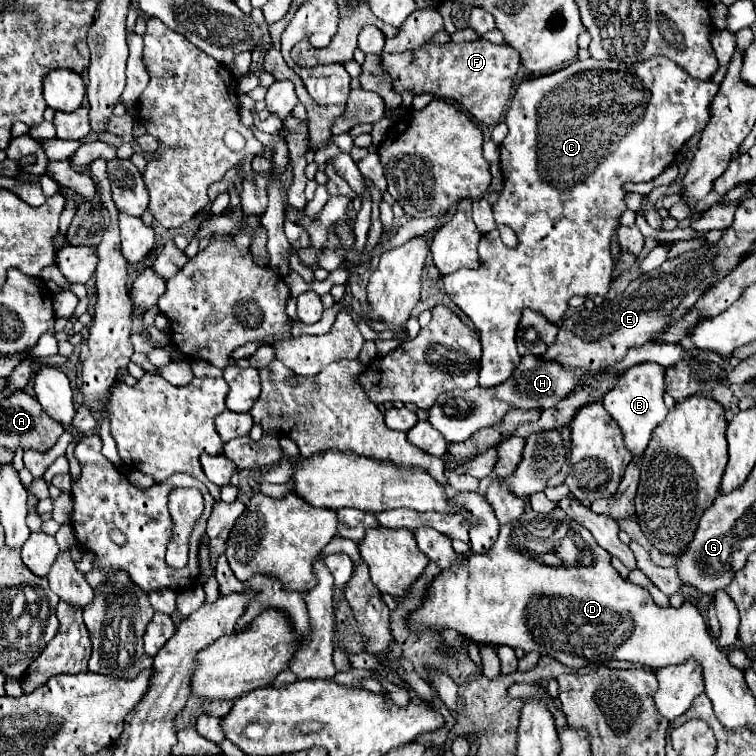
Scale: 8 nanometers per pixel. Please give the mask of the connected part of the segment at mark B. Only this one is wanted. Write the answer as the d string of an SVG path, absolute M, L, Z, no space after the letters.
M651 362L637 364L623 374L623 378L619 380L619 384L613 390L609 390L601 396L605 410L611 414L611 418L621 428L625 448L631 452L633 460L639 460L643 456L643 450L649 444L651 432L667 416L667 408L665 408L663 396L661 396L663 376L665 376L665 368L659 364L651 364Z

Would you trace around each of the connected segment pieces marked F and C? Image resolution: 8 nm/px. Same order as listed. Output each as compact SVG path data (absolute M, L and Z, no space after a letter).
M483 38L459 44L429 42L413 52L381 54L381 60L399 92L431 92L437 98L451 98L485 126L495 126L501 120L511 100L511 86L519 68L519 52L515 48L507 44L491 44Z
M663 56L649 58L645 62L631 64L631 66L625 66L625 64L619 64L619 62L613 62L613 60L593 60L593 58L577 60L577 62L573 62L573 64L569 64L569 66L561 68L561 70L557 70L553 74L547 74L547 76L541 76L541 78L533 78L533 80L525 80L525 82L521 82L517 86L515 96L513 96L511 106L509 106L507 116L505 116L505 124L509 126L509 134L505 136L505 140L499 146L499 152L501 152L501 172L503 172L503 190L501 190L497 202L493 204L493 212L495 212L495 222L497 224L505 224L505 226L513 228L513 232L519 238L519 246L513 248L513 250L505 248L505 244L501 242L497 230L487 232L479 240L479 262L481 262L481 266L475 268L475 270L461 268L459 272L447 274L443 278L445 290L447 290L449 298L473 320L475 328L479 330L481 344L483 344L483 358L481 358L481 370L479 370L479 386L493 388L497 384L503 384L503 380L507 380L511 376L511 372L517 368L521 358L519 358L519 352L517 352L517 346L515 346L515 332L517 332L517 324L519 324L523 308L531 308L535 312L541 312L549 322L557 322L565 314L567 302L573 296L587 296L587 294L605 296L607 294L609 284L611 284L611 270L613 270L613 258L611 258L611 252L609 252L609 242L611 242L611 236L615 234L615 230L619 226L619 216L625 210L625 202L623 202L625 190L623 190L623 184L625 182L649 182L655 176L659 176L667 166L673 164L673 160L675 160L677 152L681 150L681 146L693 134L701 132L707 126L707 122L709 122L709 104L711 104L713 96L717 94L717 88L719 86L713 80L707 80L707 82L695 80L687 72L679 70L675 62L671 62L671 60L663 58Z

